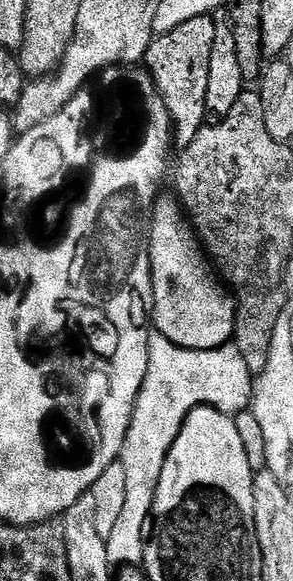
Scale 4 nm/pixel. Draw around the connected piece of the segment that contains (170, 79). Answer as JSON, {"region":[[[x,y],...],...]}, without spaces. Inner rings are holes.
{"region":[[[213,16],[188,19],[172,31],[157,34],[144,58],[144,65],[150,68],[149,80],[166,102],[169,120],[176,126],[176,139],[178,135],[179,146],[182,147],[192,143],[207,120],[205,92],[208,91],[209,55],[212,54],[215,34]]]}

